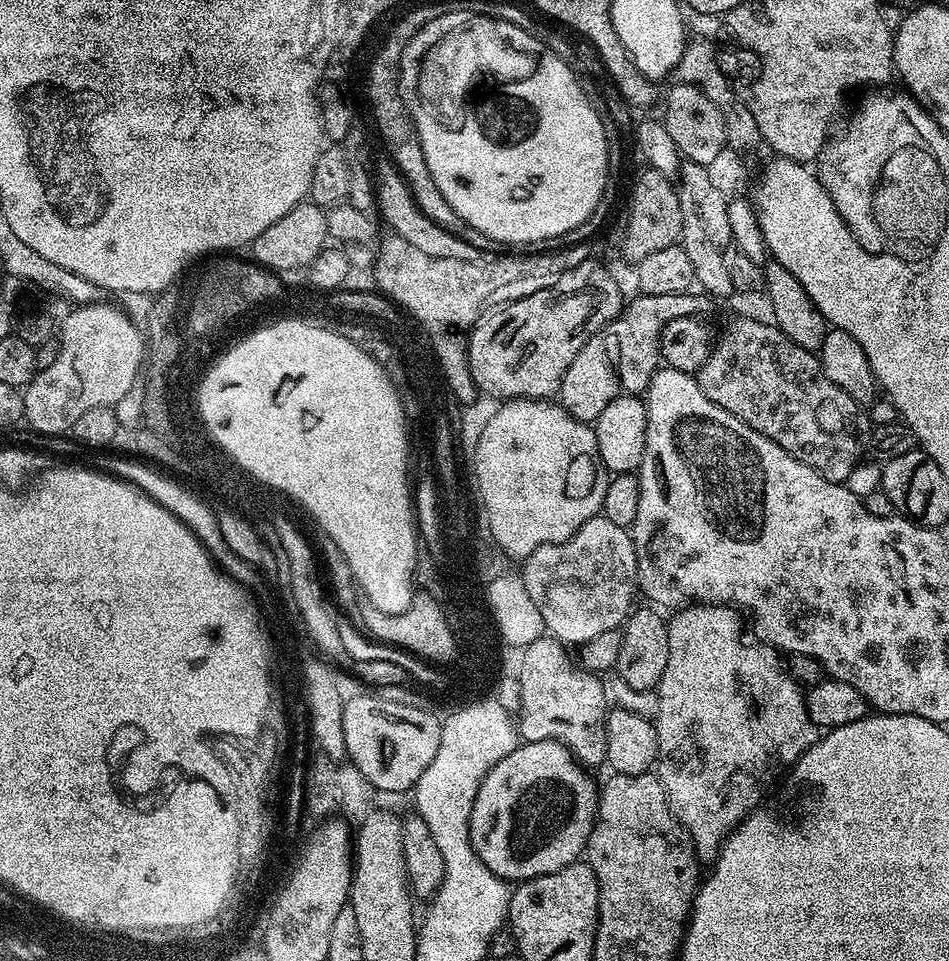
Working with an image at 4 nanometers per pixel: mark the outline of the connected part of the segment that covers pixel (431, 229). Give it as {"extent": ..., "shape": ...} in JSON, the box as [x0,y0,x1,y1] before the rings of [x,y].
{"extent":[374,154,486,260],"shape":[[[387,154],[377,155],[374,160],[374,187],[376,189],[376,208],[379,212],[379,219],[383,227],[398,238],[406,238],[410,246],[423,250],[425,254],[430,254],[430,258],[458,258],[459,260],[482,260],[485,259],[486,253],[482,250],[474,250],[466,242],[462,242],[456,236],[451,236],[438,222],[426,218],[422,210],[414,202],[410,194],[408,179],[396,169],[396,163],[392,157]]]}

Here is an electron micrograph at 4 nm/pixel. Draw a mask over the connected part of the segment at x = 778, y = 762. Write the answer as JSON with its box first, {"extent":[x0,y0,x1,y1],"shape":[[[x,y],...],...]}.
{"extent":[654,602,818,866],"shape":[[[699,602],[673,611],[668,620],[670,658],[666,658],[666,670],[662,674],[658,687],[655,689],[656,711],[654,713],[654,723],[656,726],[656,737],[658,738],[658,750],[656,751],[658,775],[674,818],[688,831],[688,837],[691,838],[692,845],[696,848],[696,859],[704,866],[711,865],[715,861],[716,857],[720,855],[720,848],[724,841],[727,840],[728,835],[751,812],[756,811],[757,808],[765,803],[766,797],[769,795],[769,793],[767,794],[768,787],[776,779],[779,781],[791,769],[792,765],[799,760],[800,755],[806,750],[810,750],[810,746],[814,746],[818,739],[818,729],[808,713],[806,696],[802,688],[800,692],[799,686],[790,677],[784,676],[784,668],[780,665],[779,658],[781,659],[781,657],[778,655],[777,649],[770,644],[750,638],[749,633],[746,631],[745,621],[743,624],[739,615],[741,616],[741,613],[732,606],[701,604]]]}

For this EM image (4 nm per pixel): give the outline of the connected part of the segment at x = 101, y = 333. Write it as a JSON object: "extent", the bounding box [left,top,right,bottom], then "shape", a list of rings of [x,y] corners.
{"extent":[23,302,146,436],"shape":[[[110,302],[89,303],[79,305],[67,313],[61,325],[60,352],[56,361],[49,368],[37,371],[36,376],[23,391],[24,416],[29,426],[36,432],[46,436],[69,433],[71,428],[87,410],[92,408],[113,407],[137,383],[137,376],[146,358],[146,349],[137,340],[136,332],[129,327],[126,312],[118,309]]]}

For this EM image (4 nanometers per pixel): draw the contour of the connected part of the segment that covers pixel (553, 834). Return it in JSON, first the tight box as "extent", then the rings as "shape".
{"extent":[468,740,600,882],"shape":[[[529,740],[521,743],[519,746],[521,748],[513,747],[506,753],[486,774],[482,786],[478,786],[478,794],[474,798],[474,806],[470,810],[470,822],[468,823],[468,837],[474,846],[474,850],[482,858],[482,862],[495,876],[509,882],[533,880],[539,876],[554,874],[566,866],[577,863],[581,859],[582,853],[588,847],[588,839],[596,821],[596,807],[600,804],[598,784],[592,781],[592,776],[588,773],[591,771],[573,756],[565,744],[559,744],[557,740]]]}

